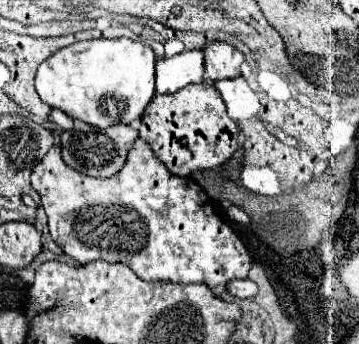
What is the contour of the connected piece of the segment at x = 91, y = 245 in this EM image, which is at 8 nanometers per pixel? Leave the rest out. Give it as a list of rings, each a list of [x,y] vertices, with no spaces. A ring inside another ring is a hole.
[[[142,139],[134,143],[124,167],[110,179],[88,177],[68,167],[60,157],[60,147],[54,145],[34,167],[32,187],[42,199],[54,243],[58,243],[58,247],[80,265],[98,259],[108,263],[124,263],[144,281],[204,283],[216,297],[226,291],[226,285],[232,279],[246,279],[252,267],[246,245],[234,233],[234,229],[214,213],[214,207],[202,187],[192,179],[172,175]]]

